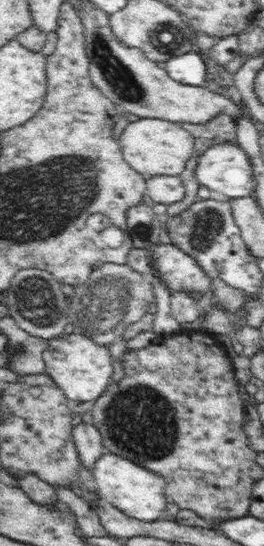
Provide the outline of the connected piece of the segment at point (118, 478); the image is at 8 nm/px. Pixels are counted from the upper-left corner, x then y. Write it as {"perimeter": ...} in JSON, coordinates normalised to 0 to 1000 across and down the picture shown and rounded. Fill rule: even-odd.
{"perimeter":[[[420,828],[367,841],[345,859],[345,868],[352,868],[364,894],[375,894],[383,908],[481,945],[549,958],[633,949],[625,927],[640,916],[629,908],[629,883],[617,872]]]}

